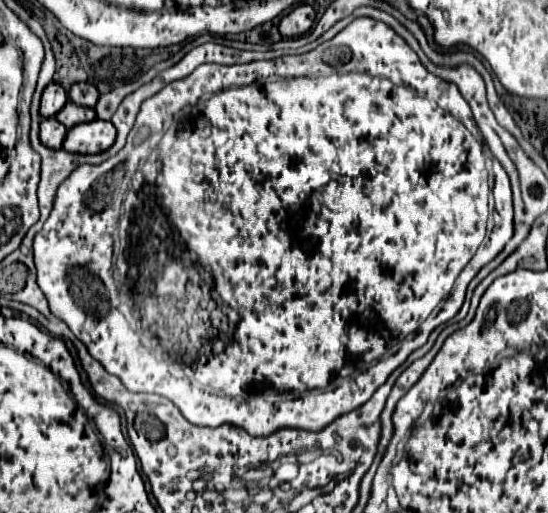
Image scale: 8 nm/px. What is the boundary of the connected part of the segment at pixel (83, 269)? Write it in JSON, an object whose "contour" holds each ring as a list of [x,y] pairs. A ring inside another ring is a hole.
{"contour":[[[370,17],[354,19],[354,21],[352,21],[346,29],[342,29],[334,39],[330,39],[330,41],[318,45],[314,51],[304,53],[304,55],[284,55],[284,57],[280,57],[280,59],[272,59],[272,61],[252,61],[250,65],[230,65],[230,67],[226,67],[226,65],[216,65],[216,63],[200,65],[200,67],[198,67],[192,75],[188,75],[186,79],[168,83],[160,93],[156,93],[156,95],[142,103],[140,111],[136,116],[134,126],[130,131],[130,135],[128,135],[128,141],[126,141],[124,147],[118,151],[118,155],[114,155],[112,159],[108,159],[108,161],[104,161],[104,163],[100,163],[100,165],[80,165],[80,167],[76,167],[76,169],[70,173],[70,177],[58,187],[56,197],[54,197],[52,213],[50,213],[50,217],[46,219],[42,231],[34,237],[34,261],[36,261],[36,271],[38,271],[38,285],[40,285],[42,293],[44,293],[46,299],[48,299],[50,311],[70,327],[70,331],[72,331],[72,333],[74,333],[74,335],[88,347],[90,355],[92,355],[94,359],[98,359],[98,361],[104,365],[104,369],[106,369],[108,373],[116,375],[116,377],[124,383],[124,387],[126,387],[128,391],[132,391],[132,393],[156,393],[156,395],[162,395],[162,397],[170,399],[170,401],[182,411],[182,415],[184,415],[190,423],[194,423],[194,425],[206,425],[206,427],[220,427],[220,425],[228,423],[228,425],[234,425],[234,427],[240,427],[240,429],[248,431],[252,437],[268,437],[268,435],[276,433],[278,429],[286,429],[286,427],[292,427],[292,429],[306,429],[306,431],[322,431],[326,425],[330,425],[330,423],[332,423],[334,419],[338,419],[340,415],[346,415],[346,413],[354,411],[356,407],[364,405],[364,403],[372,397],[372,393],[374,393],[380,385],[386,383],[386,379],[390,377],[390,373],[392,373],[398,365],[402,365],[402,363],[408,359],[408,355],[410,355],[412,351],[416,351],[418,347],[422,347],[422,345],[426,343],[426,339],[428,339],[428,335],[430,335],[430,331],[432,331],[434,327],[438,327],[438,325],[450,321],[450,319],[460,311],[460,307],[462,307],[462,303],[464,303],[464,295],[466,295],[466,287],[468,287],[468,283],[474,279],[474,275],[480,271],[480,267],[483,267],[493,260],[502,251],[506,243],[510,241],[510,237],[504,237],[504,235],[508,235],[508,229],[510,229],[512,223],[514,223],[514,207],[512,207],[510,179],[508,179],[504,167],[502,167],[496,159],[494,159],[494,167],[492,160],[489,161],[490,163],[487,159],[484,160],[484,155],[485,158],[487,157],[486,153],[484,154],[483,151],[486,152],[487,147],[482,142],[478,142],[474,139],[474,137],[477,137],[478,133],[480,135],[472,111],[470,111],[466,99],[460,95],[458,87],[456,87],[454,83],[448,83],[448,81],[436,77],[436,75],[432,75],[430,71],[426,71],[426,67],[420,63],[418,55],[410,49],[410,45],[408,45],[398,33],[394,33],[394,29],[390,29],[386,23],[382,23],[382,21],[374,21],[374,19],[370,19]],[[144,161],[146,161],[146,165],[144,165],[142,173],[138,173],[138,177],[134,177],[134,185],[130,185],[130,191],[134,193],[134,203],[132,203],[132,209],[130,209],[130,213],[128,213],[128,229],[126,229],[126,245],[124,245],[124,255],[126,255],[126,279],[122,281],[124,287],[126,287],[126,295],[128,295],[128,297],[126,297],[128,301],[126,301],[124,297],[118,299],[120,283],[118,283],[118,281],[114,283],[114,271],[112,271],[112,265],[110,265],[114,251],[113,235],[118,229],[126,183],[130,183],[132,175],[136,173],[136,169],[142,167]],[[491,164],[492,171],[494,171],[494,179],[491,178],[492,175],[488,175],[488,171],[486,171]],[[490,231],[492,231],[492,233],[496,231],[498,237],[490,237],[490,235],[488,235],[486,241],[484,241],[484,235],[487,235]],[[124,303],[128,303],[128,311],[122,311],[122,313],[124,313],[124,317],[130,321],[130,325],[126,323],[126,319],[124,319],[122,313],[118,311],[118,307],[120,307],[120,305],[124,307]]]}

